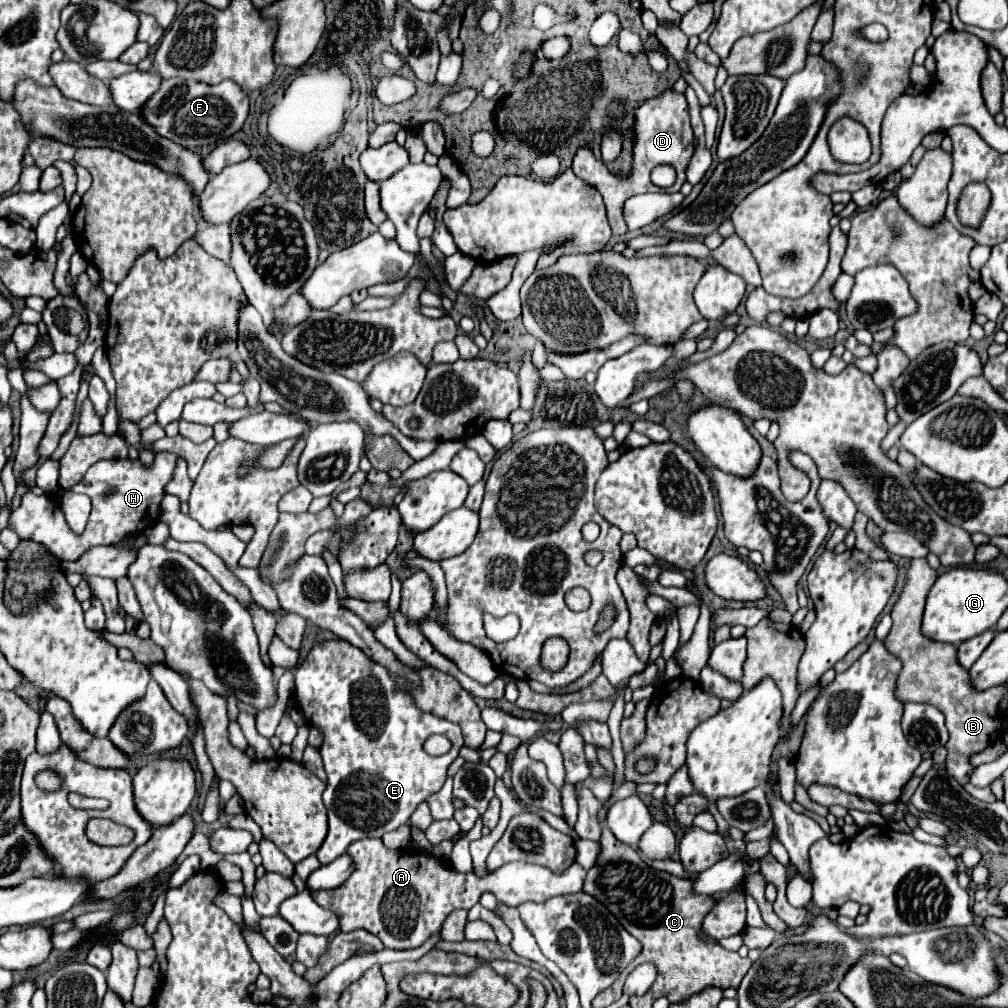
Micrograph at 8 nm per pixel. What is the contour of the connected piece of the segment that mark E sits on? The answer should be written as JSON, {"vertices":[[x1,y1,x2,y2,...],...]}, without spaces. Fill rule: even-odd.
{"vertices":[[341,638,321,640,313,644,303,664,295,672,295,698,309,724,317,726,325,736,319,750,327,772,323,802,329,816,329,834,317,852,321,864,333,862,349,848,349,844,353,844,353,840,383,836,385,832,407,824,415,808,431,794,441,790,447,780,449,764,459,756,459,750,463,748,463,736,457,724,417,710,413,700,405,696,405,692,399,692,399,688,391,682,389,672,381,664,361,652,361,648],[433,734,443,734,453,742,449,754,429,756,425,752,423,744]]}

